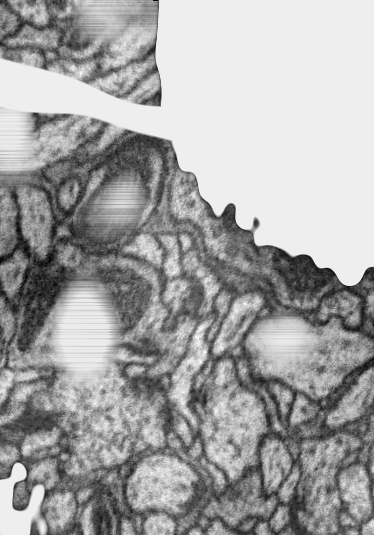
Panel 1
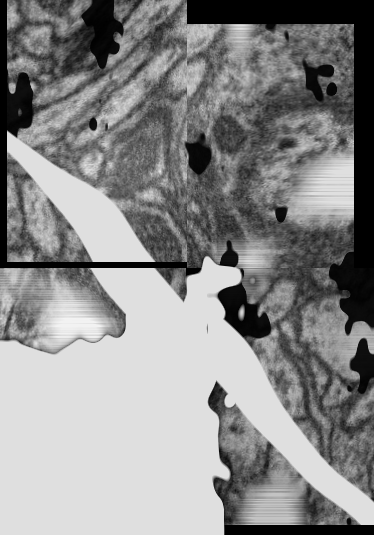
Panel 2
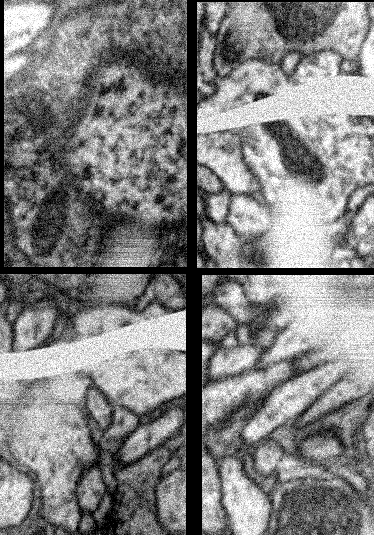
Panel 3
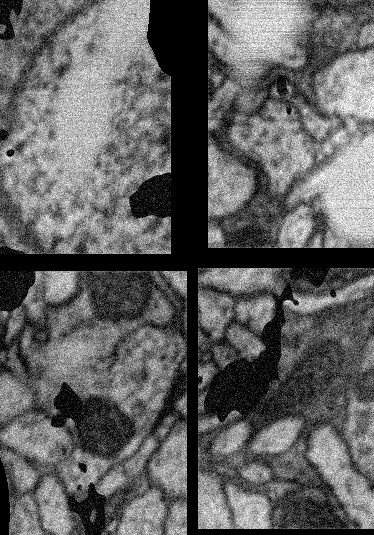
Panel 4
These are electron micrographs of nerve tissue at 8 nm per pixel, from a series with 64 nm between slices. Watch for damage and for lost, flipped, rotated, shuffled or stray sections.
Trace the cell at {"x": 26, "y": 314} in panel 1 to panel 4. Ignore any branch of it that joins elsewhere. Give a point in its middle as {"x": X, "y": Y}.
{"x": 119, "y": 292}

